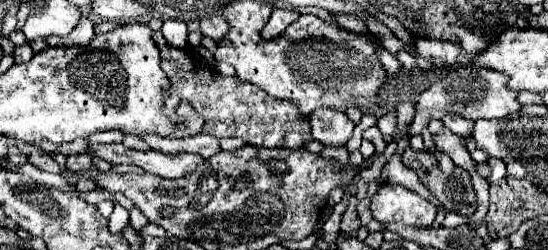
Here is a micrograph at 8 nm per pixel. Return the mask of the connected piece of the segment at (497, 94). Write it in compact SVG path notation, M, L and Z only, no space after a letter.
M458 67L450 75L442 77L434 87L428 87L418 99L418 135L428 127L430 119L444 119L448 113L476 117L476 119L502 119L522 105L516 101L516 93L506 87L506 75L498 71L470 71L470 67Z

